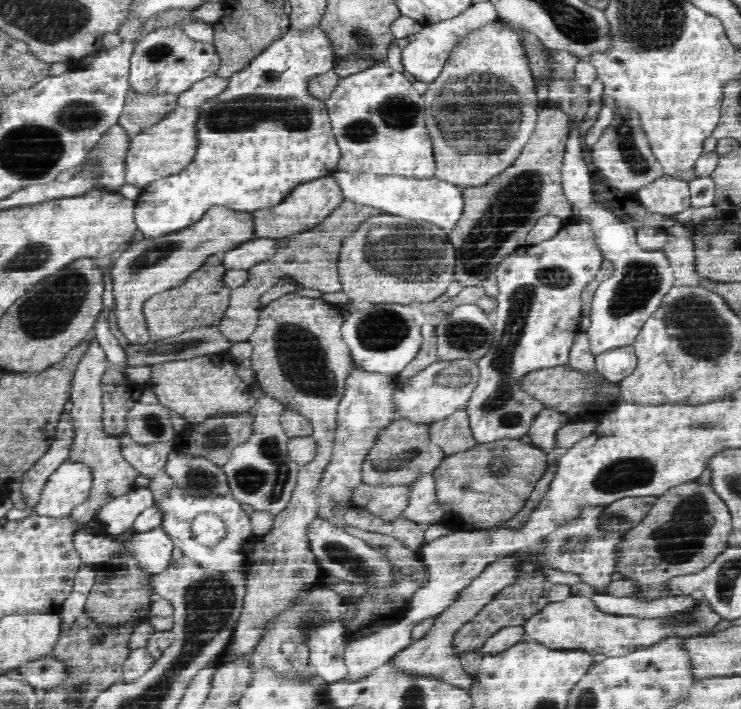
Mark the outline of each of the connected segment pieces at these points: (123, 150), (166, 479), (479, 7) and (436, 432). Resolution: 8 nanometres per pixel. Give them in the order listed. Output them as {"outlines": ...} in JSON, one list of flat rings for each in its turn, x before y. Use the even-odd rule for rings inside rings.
{"outlines":[[[118,121,110,123,99,136,99,139,85,152,80,164,60,172,56,180,66,183,79,177,86,177,86,181,90,179,92,191,119,192,127,184,125,180,127,176,126,156,130,150,130,144,131,138,128,131,126,131,126,127]],[[126,432,119,435,118,439,123,442,122,452,128,462,134,465,134,468,137,468,140,474,150,477,151,482,148,488,153,492,154,500,161,495,162,491,175,484,174,479,164,471,166,455,177,447,174,439,140,445,135,444]],[[491,1,473,4,468,11,450,20,442,20,429,25,424,24,420,30,411,37,411,41,402,50,404,57,405,73,414,75,416,79,429,83,439,75,443,64,448,58,450,49,455,42,476,25,481,25,484,21,493,19,497,16,496,9]],[[458,409,442,420,430,423,430,438,446,455,471,450,479,443,469,427,465,409]]]}

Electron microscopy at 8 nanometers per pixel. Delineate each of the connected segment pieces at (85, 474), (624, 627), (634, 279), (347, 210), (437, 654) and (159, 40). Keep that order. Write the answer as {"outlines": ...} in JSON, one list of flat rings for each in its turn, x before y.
{"outlines":[[[66,460,46,479,38,500,29,509,40,516,65,515,86,498,90,485,90,471]],[[570,595,557,603,548,602,540,612,531,616,523,624,523,640,535,640,552,649,582,649,598,658,616,657,654,647,670,638,688,639,714,634,722,620,722,613,718,613,705,598,694,600,689,607,671,615,635,617,602,611,590,596]],[[577,132,569,134,561,168,561,184,575,218,583,220,594,234,594,241,602,256,613,267,613,275,604,279,593,296,590,310,591,325,587,330,592,356,600,356,608,350,632,345,645,320,662,304,662,297,673,284,673,270,665,253,650,252,637,242,637,229,619,219,606,206,594,198,592,174,586,166]],[[346,200,333,215,325,218,320,224,306,231,295,233,275,240,276,249,269,257,258,261,247,268,246,280,237,287,231,289,228,309,224,317,217,324,220,334,232,344,238,341,248,341,251,334,258,326,258,320,262,315,262,296,282,284,284,280,292,280,302,288,318,290,318,292,340,292,342,281,338,270,340,252,345,248,346,237,354,235,361,228,361,224,374,216,386,215,384,208,374,208,366,204,359,204]],[[509,557,488,564,482,572,478,573,478,576,475,576,455,594,446,608,437,614,430,630,422,638,413,641,407,648,398,652,392,660,395,660,399,666,413,670,417,674,433,674,441,680,469,690,472,679,460,662,460,656,453,644,454,635,466,621,478,614,478,611,494,596,495,592,498,592,498,589,504,588,514,580,519,570,518,565,516,560,511,560]],[[155,28,145,36,141,36,140,41,137,42,134,48,130,60,129,85,134,85,136,91,140,91,140,93,172,92,180,94,187,88,190,88,191,84,213,75,217,71,220,61,221,58,216,52,213,41,192,40,179,30,179,28]]]}

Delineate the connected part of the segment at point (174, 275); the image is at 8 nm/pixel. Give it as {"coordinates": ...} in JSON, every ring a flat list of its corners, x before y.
{"coordinates":[[215,207,192,225,170,235,134,243,115,260,111,272,114,298,112,314,118,332,128,338,131,344,146,344,151,340,145,306,152,296,180,284,200,268,209,256,237,248,257,236,256,217,248,211]]}

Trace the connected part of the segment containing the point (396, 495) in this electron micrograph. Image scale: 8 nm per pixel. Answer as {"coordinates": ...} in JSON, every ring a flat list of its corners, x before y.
{"coordinates":[[360,484,354,490,354,507,366,507,374,514,390,519,400,516,401,510,405,507,405,496,407,488,404,486,366,486]]}

